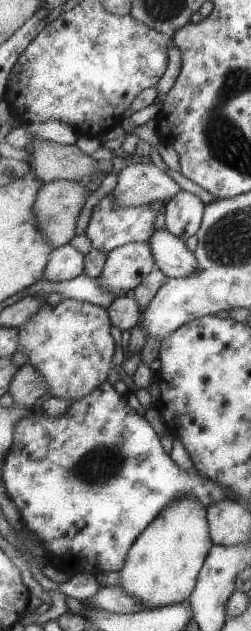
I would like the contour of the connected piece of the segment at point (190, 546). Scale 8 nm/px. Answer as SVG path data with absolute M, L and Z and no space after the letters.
M182 497L174 505L167 506L160 515L136 541L129 554L127 565L120 572L120 586L124 587L129 595L136 597L147 608L158 608L167 605L186 603L195 593L199 584L199 576L212 552L215 542L211 535L209 508L198 497Z

